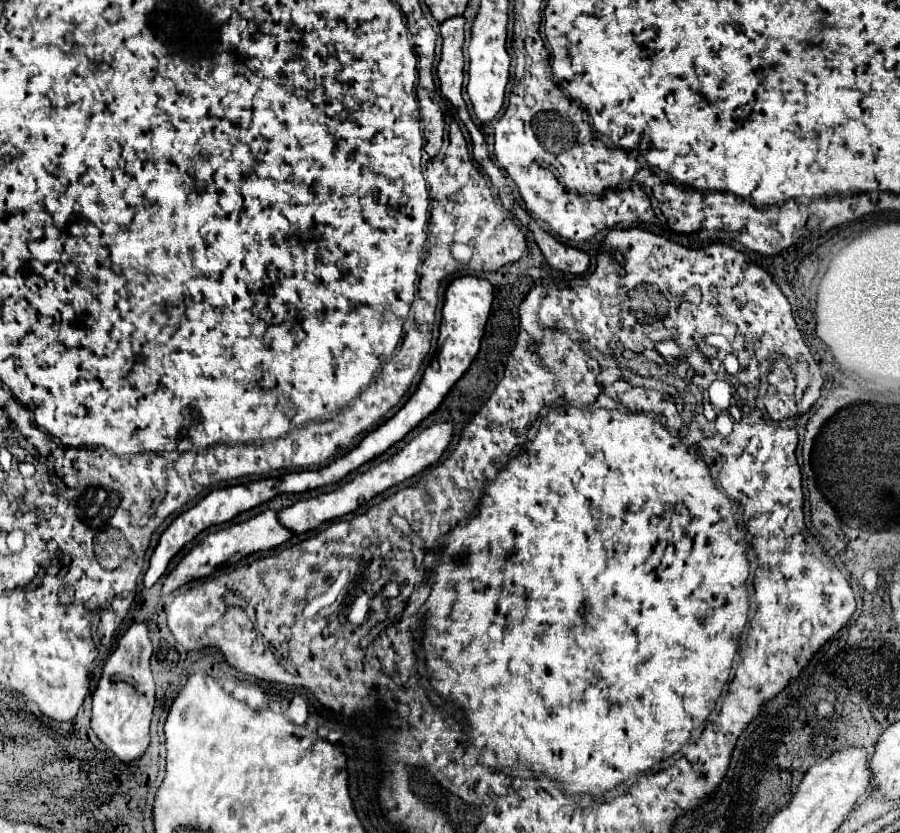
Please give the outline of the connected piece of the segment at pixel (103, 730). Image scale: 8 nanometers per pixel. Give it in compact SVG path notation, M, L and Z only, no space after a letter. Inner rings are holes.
M145 622L133 624L119 640L117 650L103 666L101 680L93 692L93 718L91 728L97 738L119 758L121 762L139 760L149 746L149 724L155 708L155 682L149 668L151 658L149 628Z

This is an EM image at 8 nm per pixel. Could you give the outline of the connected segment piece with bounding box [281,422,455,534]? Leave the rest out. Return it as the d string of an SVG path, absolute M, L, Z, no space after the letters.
M439 422L439 424L433 424L429 428L425 428L419 436L415 436L409 444L403 446L401 452L397 452L393 458L373 466L371 470L367 470L365 474L359 474L355 476L349 484L333 490L333 492L325 492L325 494L319 494L315 498L307 498L307 500L299 500L295 502L293 506L281 510L281 524L285 524L287 528L293 528L295 534L303 534L303 532L309 532L309 530L315 530L317 526L321 526L323 522L327 520L333 520L333 518L341 518L349 512L355 512L361 504L369 502L373 496L385 492L387 488L419 474L421 470L425 470L427 466L435 464L443 452L447 450L451 438L453 438L453 422Z

